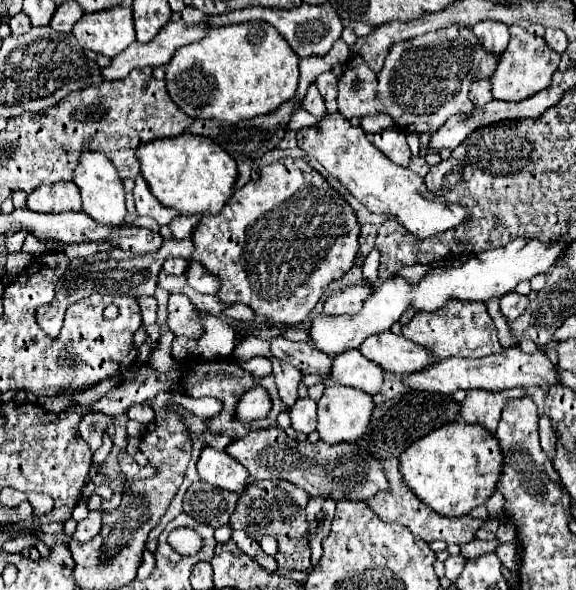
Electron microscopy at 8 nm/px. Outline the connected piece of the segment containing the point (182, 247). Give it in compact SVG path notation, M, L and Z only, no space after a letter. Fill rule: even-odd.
M184 238L184 240L164 240L160 250L143 256L150 258L152 264L156 264L156 262L164 262L170 256L188 260L192 250L194 250L194 240L190 240L190 238Z

